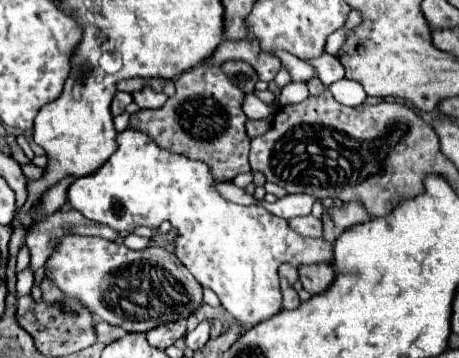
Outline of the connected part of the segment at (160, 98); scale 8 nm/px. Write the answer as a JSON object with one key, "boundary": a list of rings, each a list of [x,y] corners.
{"boundary":[[[145,87],[141,91],[135,91],[131,95],[133,95],[133,103],[137,103],[139,109],[155,109],[155,107],[161,107],[167,101],[165,93],[157,93],[149,87]]]}

